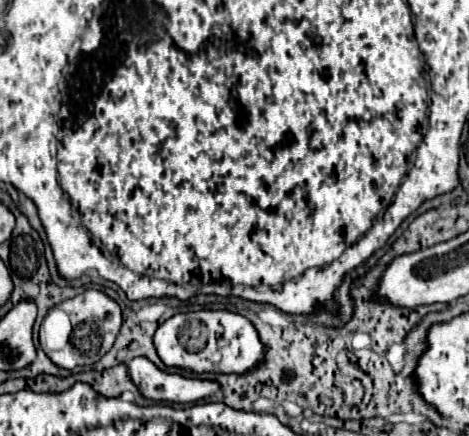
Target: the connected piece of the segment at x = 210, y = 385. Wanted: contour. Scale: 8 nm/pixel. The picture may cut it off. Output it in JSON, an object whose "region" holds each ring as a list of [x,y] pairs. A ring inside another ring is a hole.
{"region":[[[133,358],[127,362],[127,368],[129,378],[139,388],[141,396],[155,402],[187,404],[219,392],[219,384],[213,380],[197,380],[163,372],[147,358]]]}

